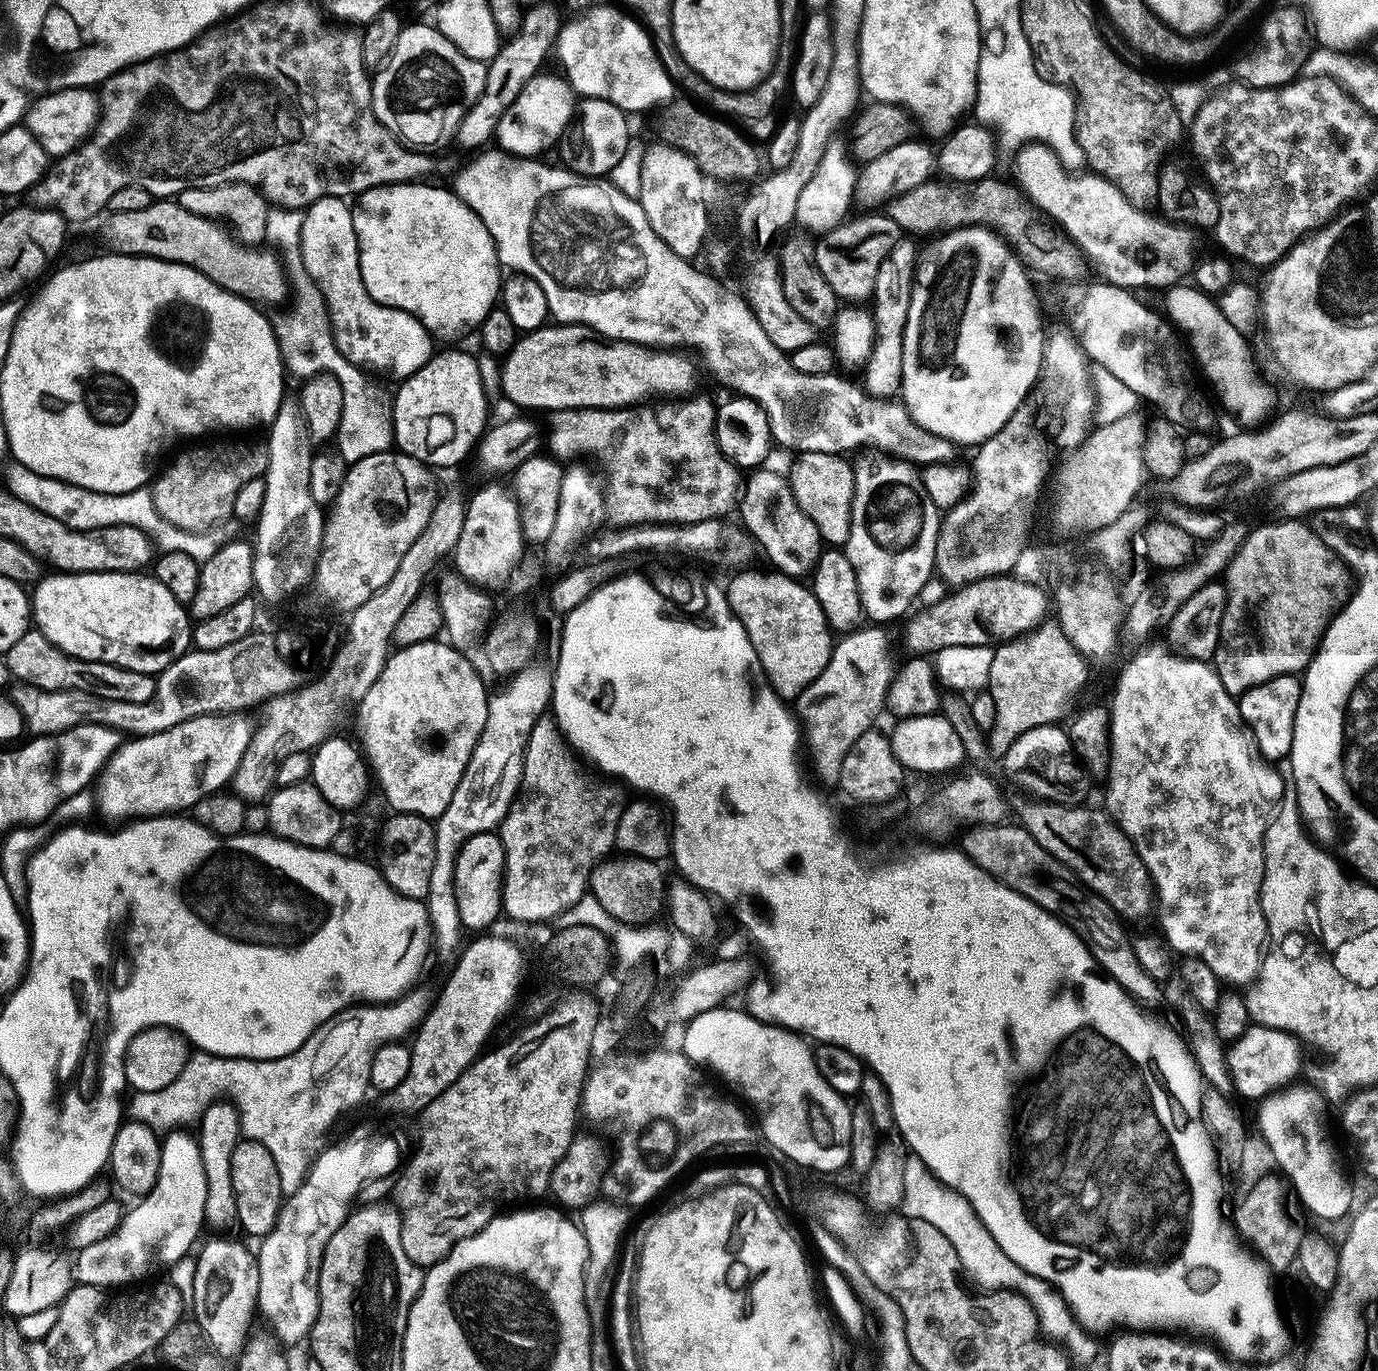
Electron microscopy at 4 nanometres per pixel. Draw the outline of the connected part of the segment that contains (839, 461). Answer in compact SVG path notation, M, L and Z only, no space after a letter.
M801 452L793 460L796 461L793 462L792 469L787 469L786 475L802 514L806 514L806 518L810 518L814 526L818 526L818 534L825 545L844 545L852 521L852 503L856 489L854 468L844 461L847 459L843 455Z

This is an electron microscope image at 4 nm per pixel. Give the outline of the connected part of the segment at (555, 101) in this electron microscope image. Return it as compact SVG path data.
M537 74L524 85L518 98L502 114L494 135L504 152L517 158L536 158L547 148L555 149L564 139L578 111L578 96L563 75Z

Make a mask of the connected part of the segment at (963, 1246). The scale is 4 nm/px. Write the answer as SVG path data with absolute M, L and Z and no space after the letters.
M915 1154L905 1155L904 1169L902 1170L902 1190L904 1202L902 1212L909 1221L921 1220L930 1222L930 1226L938 1226L946 1238L950 1238L950 1246L958 1250L958 1258L962 1262L965 1273L977 1280L979 1287L984 1290L1011 1290L1028 1297L1036 1305L1041 1317L1056 1320L1059 1316L1069 1315L1070 1309L1064 1297L1057 1289L1047 1284L1042 1278L1022 1270L1018 1262L1006 1258L1002 1246L994 1242L990 1230L978 1218L970 1201L953 1188L940 1183L933 1172L925 1166L922 1158Z

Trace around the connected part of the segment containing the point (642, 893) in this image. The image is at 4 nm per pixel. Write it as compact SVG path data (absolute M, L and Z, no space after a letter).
M627 854L619 857L621 860L605 858L592 871L590 895L598 903L604 904L614 919L631 926L648 926L652 919L666 904L666 879L660 873L661 865L654 860L644 860L641 856Z

